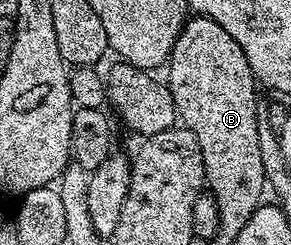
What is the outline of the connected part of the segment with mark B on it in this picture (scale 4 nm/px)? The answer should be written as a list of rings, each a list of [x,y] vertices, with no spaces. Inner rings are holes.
[[[199,16],[189,17],[184,24],[183,32],[168,58],[166,81],[174,96],[176,117],[185,130],[194,132],[194,140],[198,140],[198,148],[202,148],[202,164],[204,165],[204,181],[207,193],[214,196],[218,203],[218,216],[221,227],[239,228],[252,211],[258,209],[265,201],[266,183],[258,146],[258,120],[256,105],[258,103],[258,83],[252,75],[250,64],[246,64],[246,56],[242,48],[238,48],[234,36],[222,28],[222,24],[214,24],[214,20]]]

